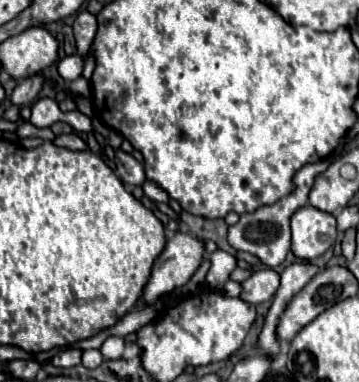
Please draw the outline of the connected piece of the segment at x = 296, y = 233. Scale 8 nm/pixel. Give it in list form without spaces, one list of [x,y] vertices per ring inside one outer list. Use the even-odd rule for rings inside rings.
[[[300,207],[292,215],[292,253],[302,261],[324,255],[336,241],[336,219],[330,213]]]

